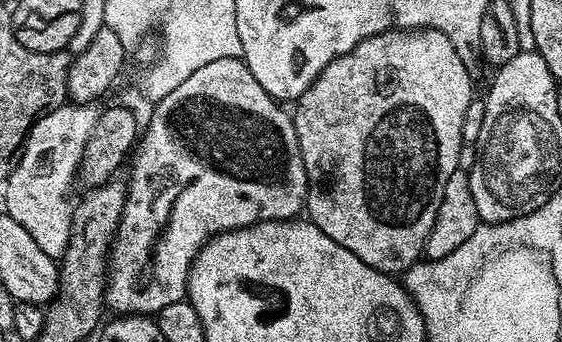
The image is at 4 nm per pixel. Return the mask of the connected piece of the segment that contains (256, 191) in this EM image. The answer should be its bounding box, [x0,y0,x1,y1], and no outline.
[106,57,307,317]

